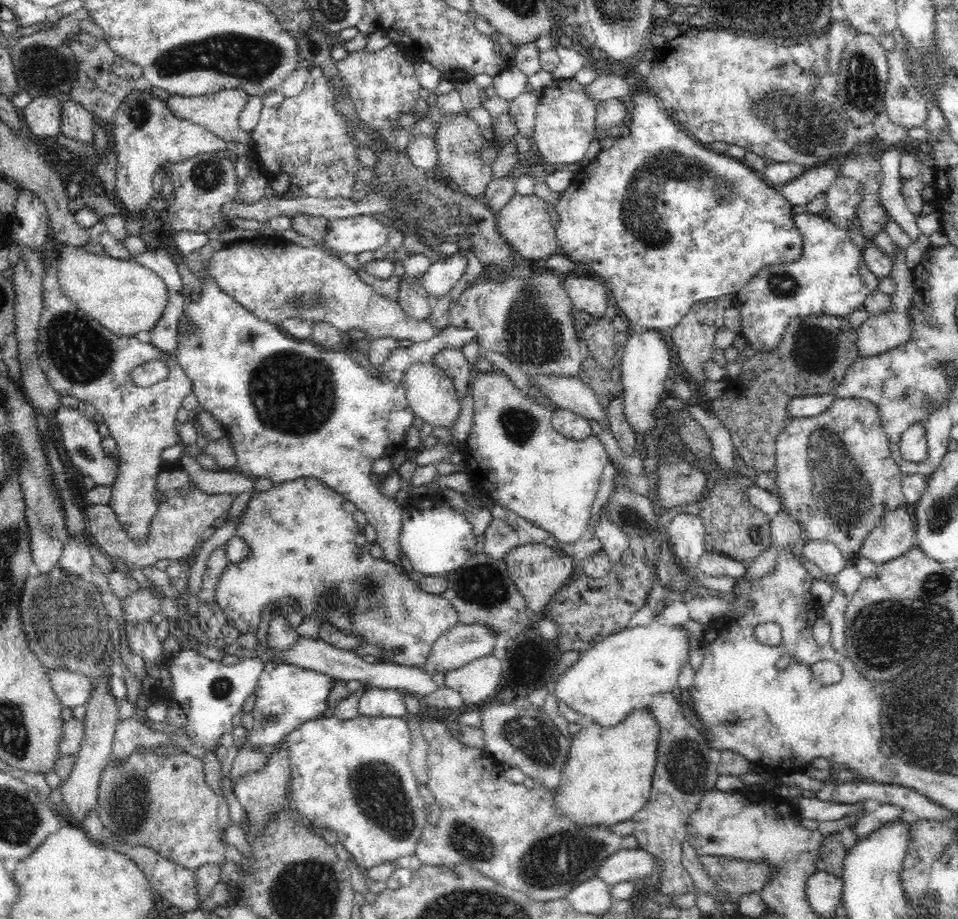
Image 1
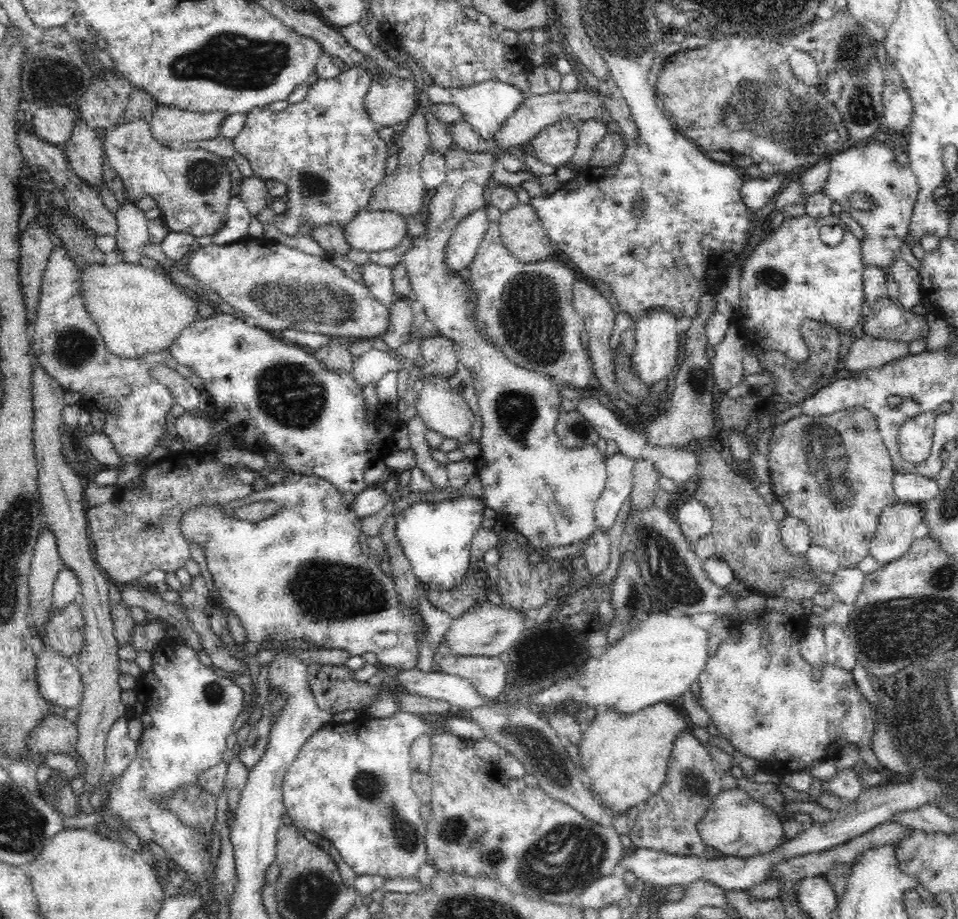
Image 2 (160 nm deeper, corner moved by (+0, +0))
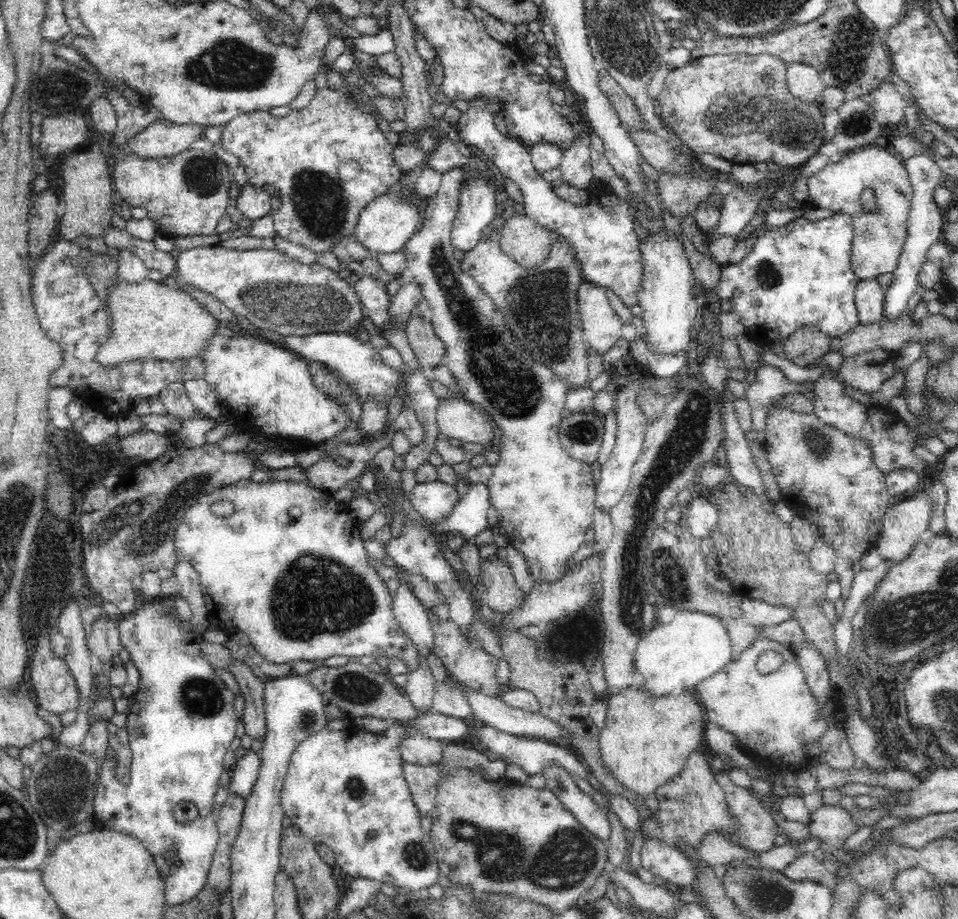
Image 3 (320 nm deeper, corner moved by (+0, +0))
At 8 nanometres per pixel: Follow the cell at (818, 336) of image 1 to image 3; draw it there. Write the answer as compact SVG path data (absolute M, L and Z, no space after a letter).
M808 325L801 326L782 341L783 349L787 355L786 358L797 366L809 367L815 366L817 358L830 352L833 340L832 337L826 336L819 328L816 328L815 325Z

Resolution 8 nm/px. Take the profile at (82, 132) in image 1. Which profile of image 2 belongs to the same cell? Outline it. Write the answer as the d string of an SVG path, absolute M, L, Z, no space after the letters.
M77 117L72 128L72 136L62 145L70 170L98 193L103 182L102 167L106 164L101 134L101 131L90 128Z

